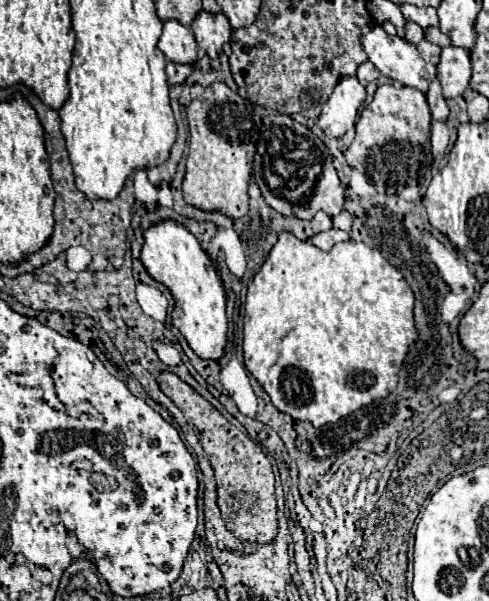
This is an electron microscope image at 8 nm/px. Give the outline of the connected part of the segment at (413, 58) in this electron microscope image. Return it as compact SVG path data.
M376 25L370 33L366 33L362 37L362 45L364 45L364 51L368 55L368 59L378 67L378 71L388 77L388 79L394 79L394 81L400 81L402 85L408 85L408 87L414 87L414 89L420 89L422 93L428 91L428 85L436 79L436 67L426 63L420 53L416 51L416 45L408 43L408 41L402 41L400 37L392 37L388 35L380 25Z

